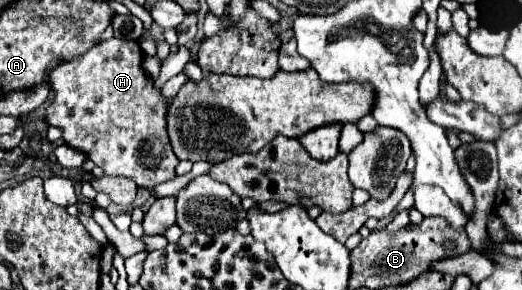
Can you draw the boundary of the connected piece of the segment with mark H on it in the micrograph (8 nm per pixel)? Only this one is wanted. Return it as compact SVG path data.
M109 39L95 45L85 55L57 65L51 73L51 87L55 91L55 99L47 109L47 121L51 125L61 127L63 141L87 153L91 161L99 165L107 175L129 177L139 187L153 189L155 185L175 177L175 167L179 159L169 145L169 137L165 129L165 113L169 99L163 99L161 91L153 87L153 83L145 77L141 61L143 61L143 51L137 41Z

